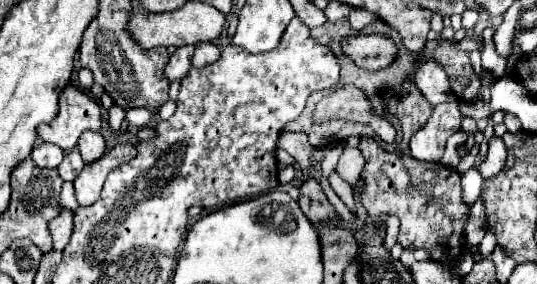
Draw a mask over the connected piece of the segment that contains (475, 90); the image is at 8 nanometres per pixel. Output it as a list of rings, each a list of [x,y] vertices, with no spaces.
[[[449,44],[447,56],[433,56],[433,58],[447,64],[447,74],[449,74],[449,80],[451,80],[453,94],[457,94],[457,98],[461,102],[467,102],[467,100],[473,100],[473,98],[479,96],[481,80],[473,72],[473,66],[469,64],[467,52],[457,52]]]

